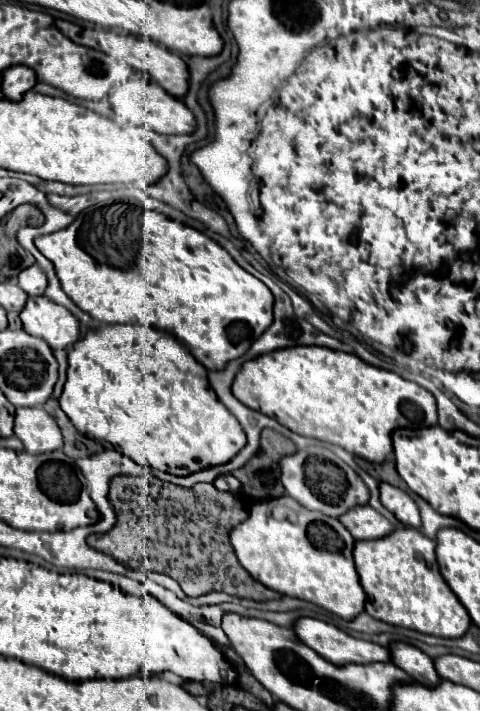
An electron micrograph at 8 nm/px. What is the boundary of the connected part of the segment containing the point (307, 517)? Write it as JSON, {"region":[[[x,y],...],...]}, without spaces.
{"region":[[[290,496],[256,502],[248,520],[232,530],[230,544],[242,568],[266,588],[312,602],[344,620],[352,620],[364,610],[366,594],[352,558],[354,538],[338,518],[306,510]]]}

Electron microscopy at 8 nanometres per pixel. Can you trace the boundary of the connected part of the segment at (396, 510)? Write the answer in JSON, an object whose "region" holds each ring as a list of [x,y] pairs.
{"region":[[[382,482],[382,484],[380,484],[380,502],[382,502],[384,508],[388,508],[404,526],[420,528],[418,506],[416,506],[416,502],[414,502],[406,492],[402,492],[400,488]]]}

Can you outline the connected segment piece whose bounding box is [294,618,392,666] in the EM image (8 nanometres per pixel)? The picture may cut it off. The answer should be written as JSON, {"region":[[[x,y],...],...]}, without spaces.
{"region":[[[300,618],[294,624],[296,636],[332,664],[348,662],[392,662],[388,648],[354,638],[344,630],[316,618]]]}

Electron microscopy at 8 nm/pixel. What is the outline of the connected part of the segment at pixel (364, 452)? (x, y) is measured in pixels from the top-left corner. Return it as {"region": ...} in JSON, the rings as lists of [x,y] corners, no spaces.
{"region":[[[292,346],[248,360],[236,374],[232,392],[248,408],[276,418],[292,432],[342,446],[368,462],[384,462],[386,456],[392,454],[392,432],[396,428],[428,428],[438,424],[436,402],[426,388],[404,380],[390,370],[366,364],[354,354],[328,350],[324,346]]]}

